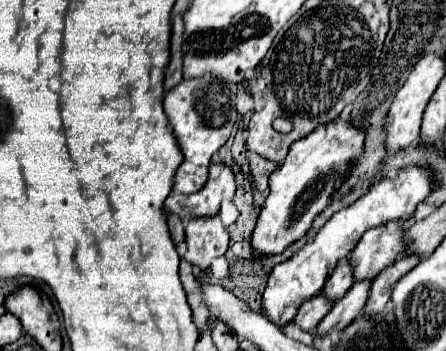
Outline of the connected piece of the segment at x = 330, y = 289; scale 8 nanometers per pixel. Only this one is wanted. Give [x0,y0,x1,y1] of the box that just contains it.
[323,262,353,302]

